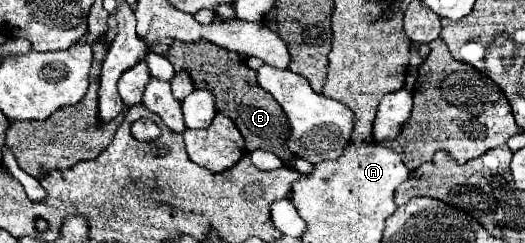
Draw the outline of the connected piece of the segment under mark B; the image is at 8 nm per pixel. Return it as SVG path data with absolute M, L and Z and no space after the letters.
M173 41L165 57L173 63L175 71L187 69L193 77L195 87L207 87L213 89L217 97L217 109L223 115L229 115L237 129L241 131L245 139L247 151L255 149L265 149L275 153L281 161L289 163L295 155L287 147L287 139L291 135L289 121L285 119L285 113L281 111L281 105L273 101L261 85L257 85L257 73L245 65L245 61L227 49L221 49L219 45L213 45L211 41L197 41L197 43L183 43L183 41Z

